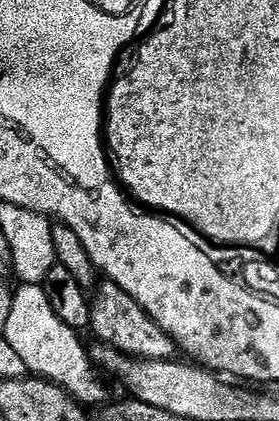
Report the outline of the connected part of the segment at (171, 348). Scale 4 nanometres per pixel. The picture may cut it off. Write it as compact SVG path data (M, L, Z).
M105 279L98 284L91 297L90 326L91 333L94 333L98 342L103 342L119 351L126 353L127 356L138 357L141 360L165 360L172 361L178 356L177 344L119 287L115 282Z

